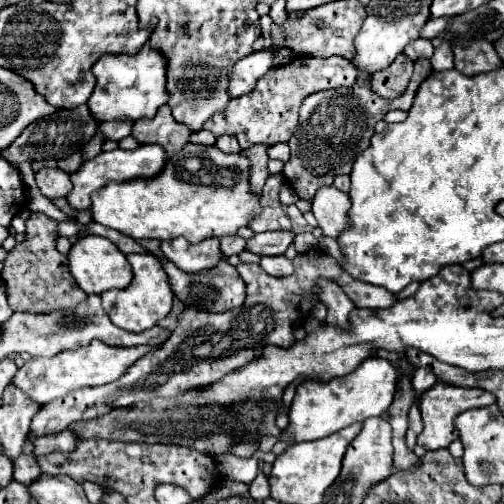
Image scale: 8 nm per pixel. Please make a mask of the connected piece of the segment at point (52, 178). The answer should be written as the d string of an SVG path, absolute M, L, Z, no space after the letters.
M44 168L44 170L36 172L36 184L48 200L66 198L68 192L72 190L70 176L60 168Z

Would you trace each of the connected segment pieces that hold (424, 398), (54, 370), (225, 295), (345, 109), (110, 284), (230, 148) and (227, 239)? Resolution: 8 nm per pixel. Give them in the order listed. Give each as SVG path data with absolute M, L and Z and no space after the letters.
M438 382L430 390L426 390L420 396L420 412L424 420L424 430L418 436L418 444L424 446L426 450L438 450L438 448L448 448L450 442L458 438L458 430L454 426L456 414L468 410L468 408L478 408L478 406L490 406L496 404L496 396L492 392L486 392L482 388L462 388L462 386L452 386Z
M94 340L86 348L60 352L54 358L32 358L16 372L14 382L22 392L32 396L36 402L44 404L48 400L54 400L56 396L64 396L76 388L102 386L102 384L108 384L112 380L118 380L136 360L140 360L150 350L152 350L150 346L120 348L120 346L108 346L100 340Z
M162 260L166 274L170 276L170 284L174 294L188 306L188 304L196 304L198 308L210 308L210 312L224 312L228 308L238 308L240 304L244 304L244 282L240 278L240 274L236 272L234 266L230 266L226 260L220 260L212 270L204 272L204 274L188 274L182 272L176 264L172 264L170 260Z
M416 60L412 80L404 96L396 100L380 100L370 88L368 82L370 76L364 76L364 72L358 74L358 82L350 88L340 86L334 90L322 90L308 96L300 108L300 120L296 132L288 142L292 148L292 158L286 162L282 170L294 192L300 198L314 198L318 188L330 186L334 182L334 176L350 174L356 156L370 146L376 122L382 120L384 114L390 110L410 110L416 90L430 74L432 74L430 60Z
M84 236L80 238L70 254L68 254L68 264L70 272L76 280L76 284L86 292L86 294L102 294L112 288L126 288L132 282L132 268L126 260L126 256L108 240L102 236Z
M220 136L220 138L216 140L216 146L218 146L222 152L242 152L242 148L240 148L240 144L236 142L234 136Z
M222 236L220 238L220 250L224 252L224 256L232 256L232 254L240 254L246 246L246 240L240 236Z

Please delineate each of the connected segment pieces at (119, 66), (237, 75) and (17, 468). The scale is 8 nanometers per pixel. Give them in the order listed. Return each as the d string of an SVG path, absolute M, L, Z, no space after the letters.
M146 42L136 54L104 54L94 66L92 72L96 76L96 88L88 100L92 116L96 120L140 120L152 118L160 106L168 102L166 90L166 60L160 50L156 50L150 42Z
M272 46L268 50L254 52L254 54L246 56L244 60L238 60L234 64L232 72L228 74L228 96L240 98L242 94L252 92L256 82L260 80L260 76L264 76L272 68L272 60L274 60L276 50L278 48Z
M20 454L16 460L14 460L14 480L16 482L22 482L22 484L30 484L34 482L36 478L40 476L40 468L38 468L38 462L34 456L28 456L28 454Z

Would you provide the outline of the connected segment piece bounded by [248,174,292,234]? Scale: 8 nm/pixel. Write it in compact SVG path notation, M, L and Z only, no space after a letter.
M282 174L268 176L264 192L262 192L262 198L260 198L262 212L260 212L258 218L254 218L248 224L248 228L252 228L254 234L266 232L266 230L290 230L292 228L292 222L286 216L284 206L278 200L278 190L280 190L282 184L286 184L286 180L284 180Z

